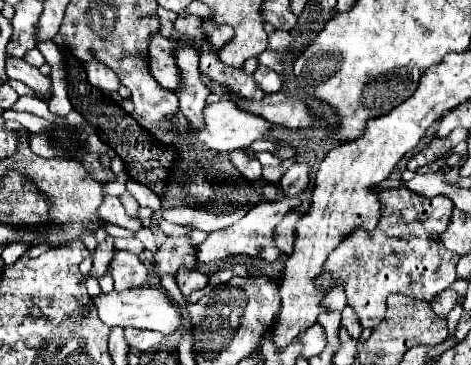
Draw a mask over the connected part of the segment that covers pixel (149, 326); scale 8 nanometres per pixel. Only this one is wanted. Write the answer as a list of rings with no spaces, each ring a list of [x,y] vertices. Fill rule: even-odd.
[[[124,290],[124,292],[108,292],[94,296],[94,306],[98,318],[110,328],[138,328],[138,330],[156,330],[162,334],[170,334],[180,326],[184,312],[158,290]]]

